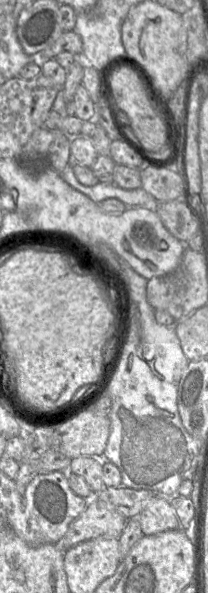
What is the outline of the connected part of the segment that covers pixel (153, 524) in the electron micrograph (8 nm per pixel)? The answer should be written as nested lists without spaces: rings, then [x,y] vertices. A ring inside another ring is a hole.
[[[152,498],[139,514],[138,520],[145,536],[181,529],[175,509],[162,498]]]

